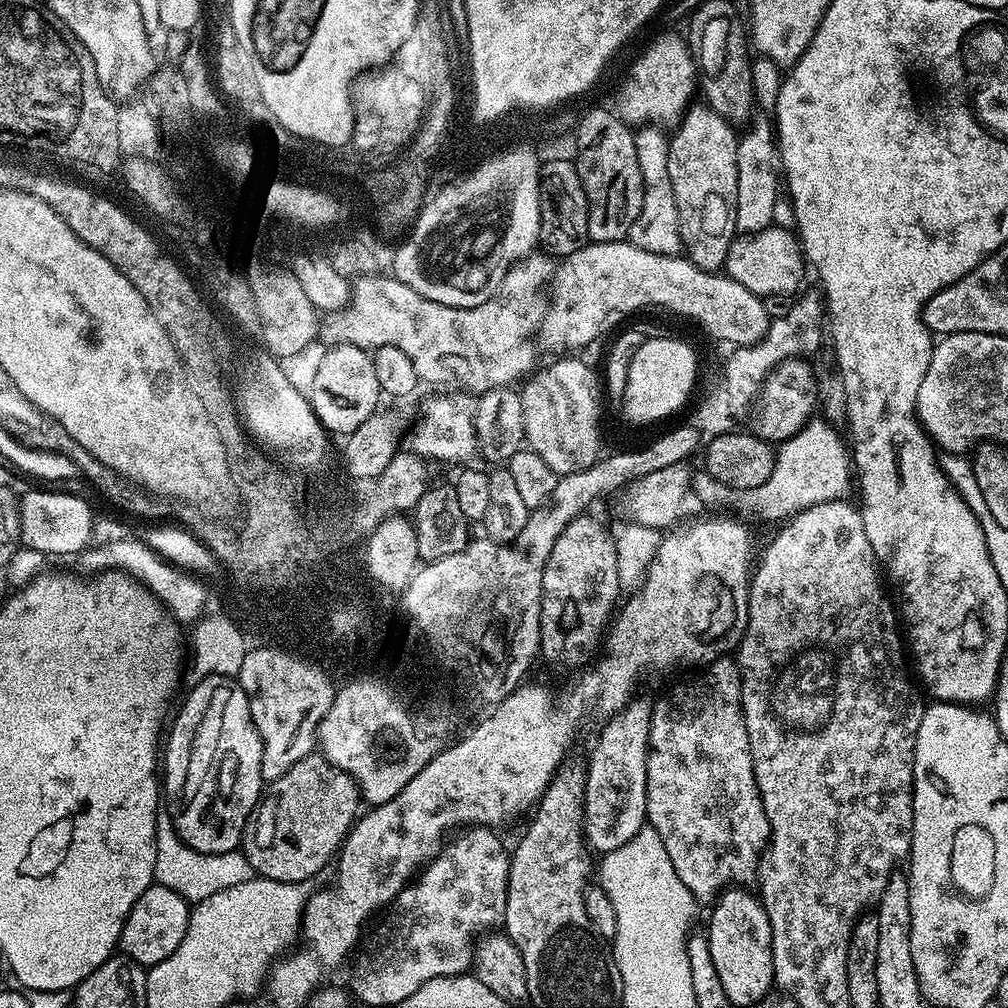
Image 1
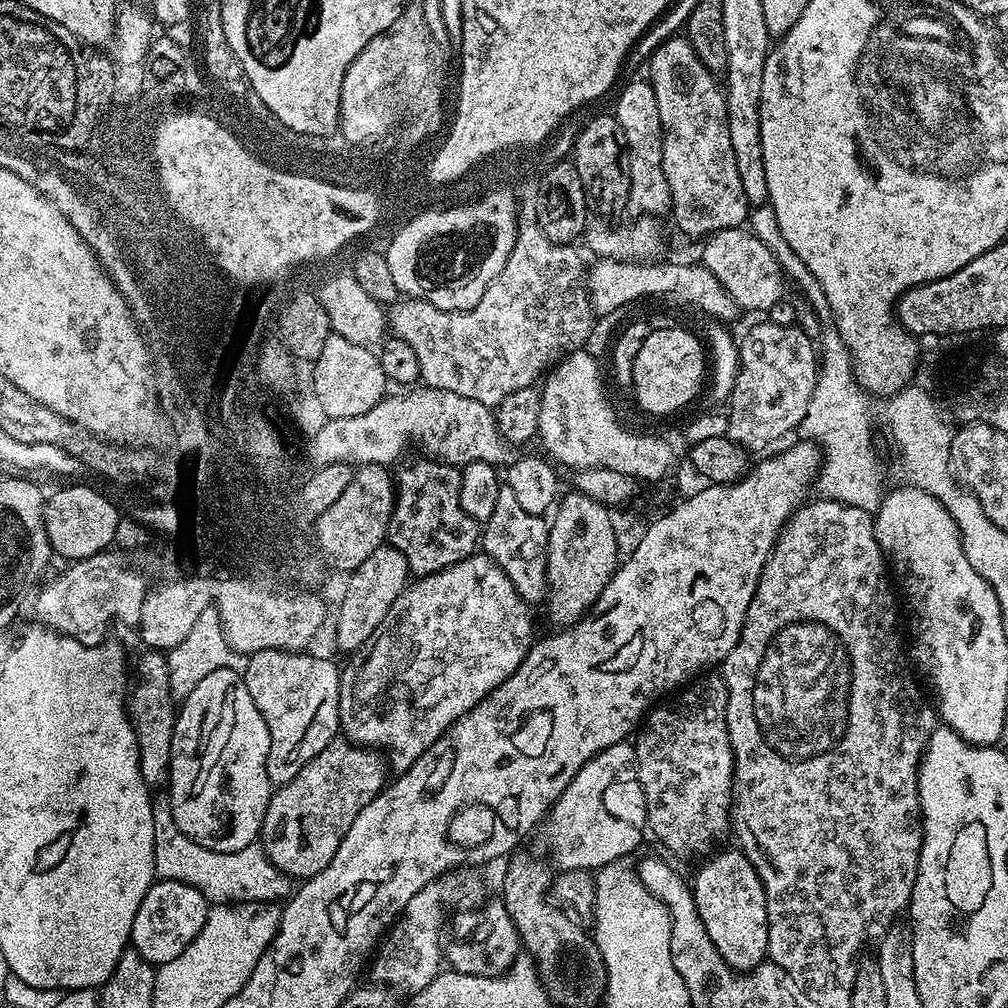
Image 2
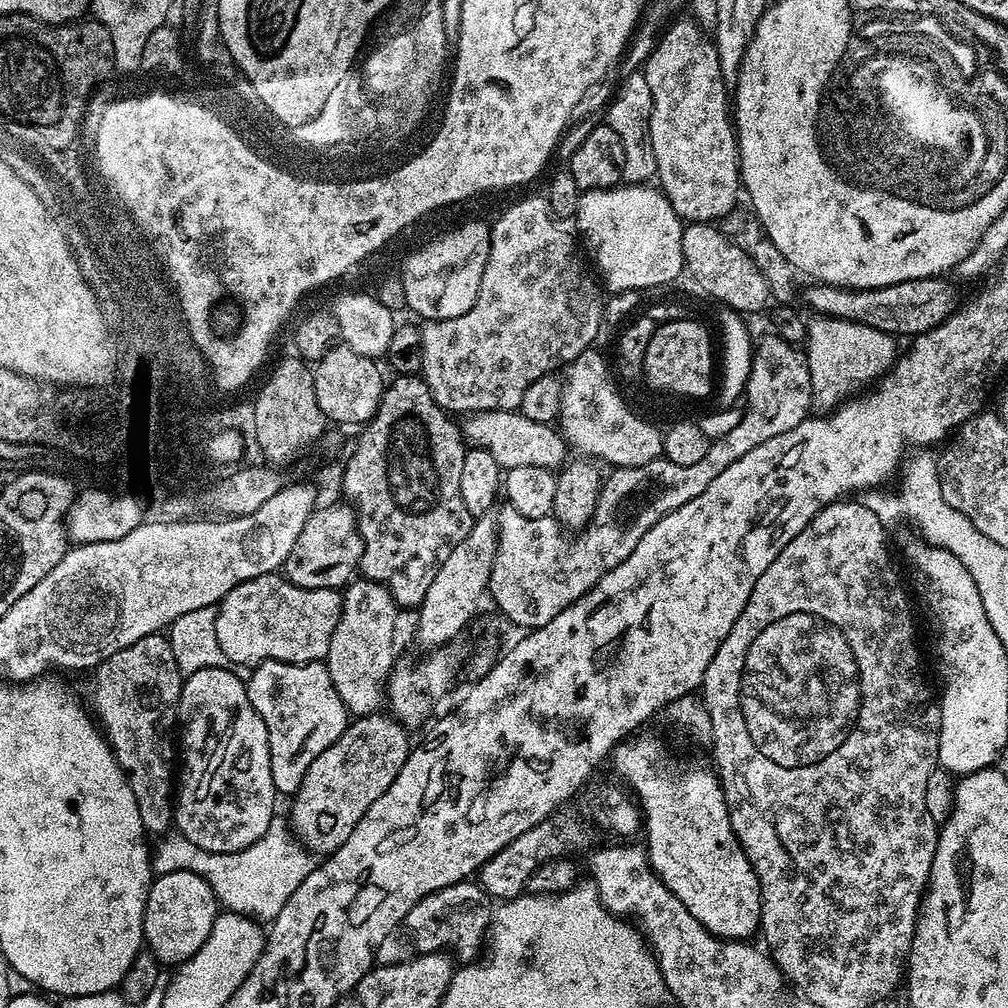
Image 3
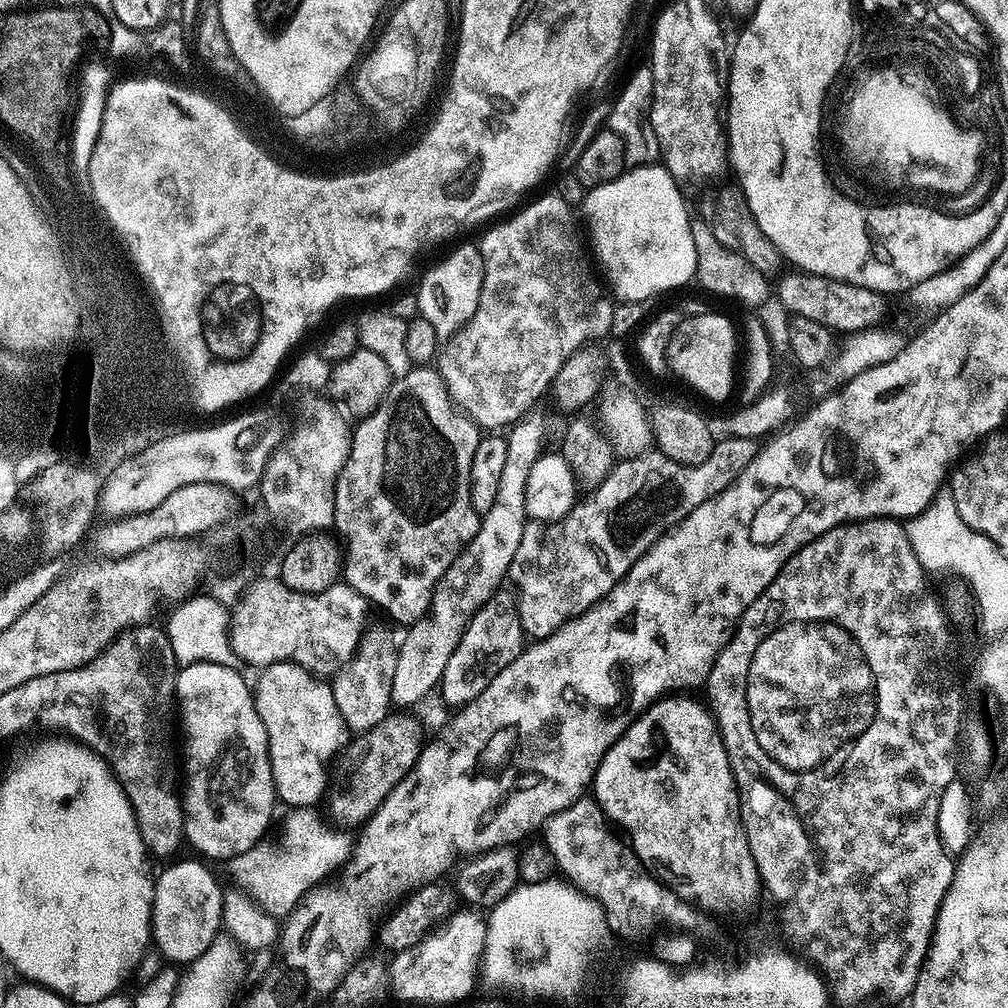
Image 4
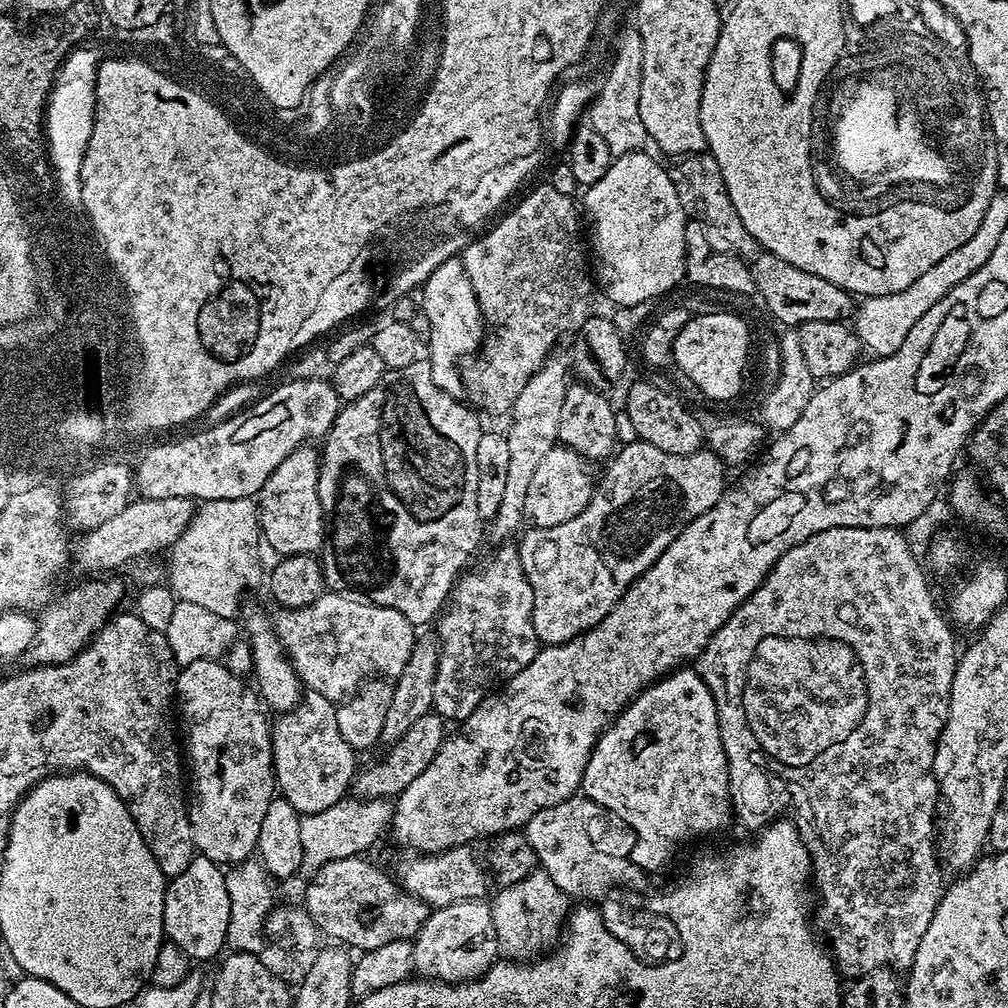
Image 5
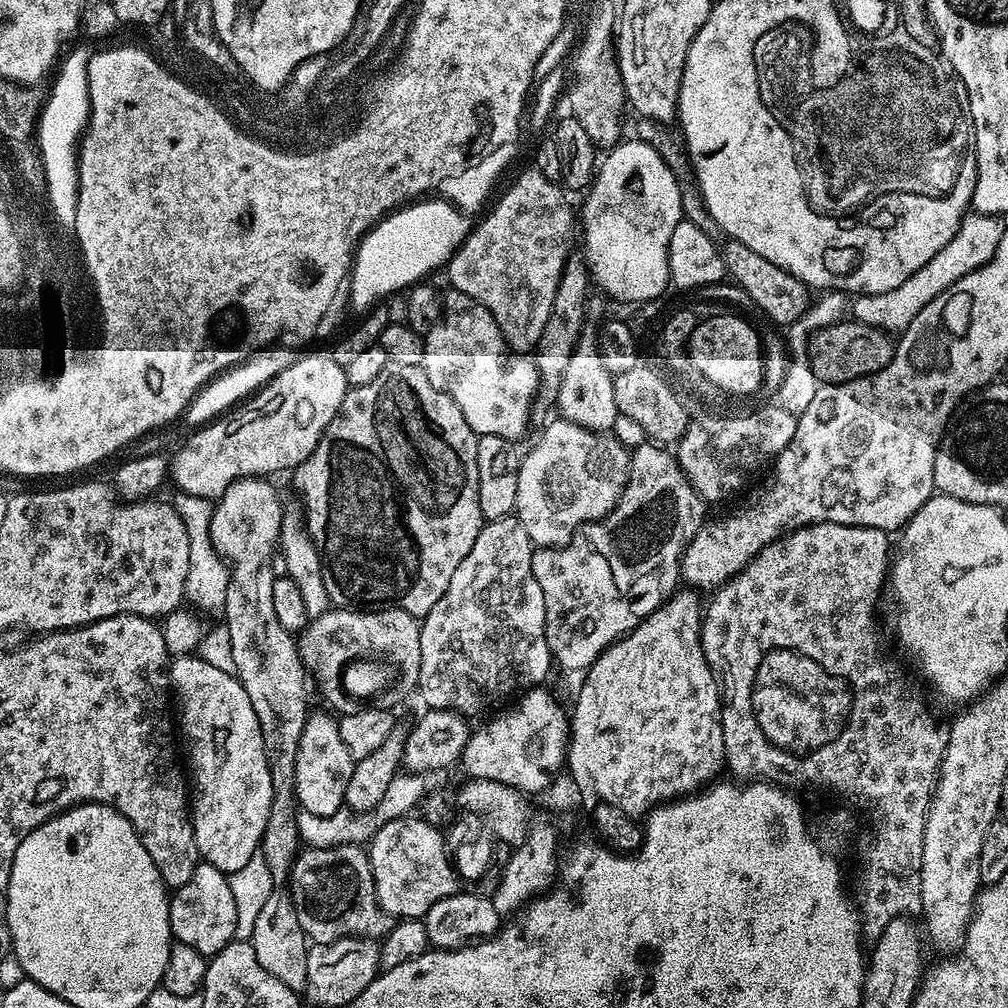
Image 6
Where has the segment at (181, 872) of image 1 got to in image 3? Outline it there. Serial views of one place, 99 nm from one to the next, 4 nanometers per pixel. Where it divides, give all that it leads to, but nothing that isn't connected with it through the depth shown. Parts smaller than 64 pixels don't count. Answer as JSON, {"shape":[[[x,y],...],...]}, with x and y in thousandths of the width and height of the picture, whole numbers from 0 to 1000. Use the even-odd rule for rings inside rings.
{"shape":[[[276,808],[271,809],[261,831],[240,844],[204,844],[178,825],[166,826],[158,833],[149,847],[149,860],[154,868],[176,866],[177,863],[196,867],[208,879],[219,900],[262,915],[274,911],[313,858],[313,848],[294,833],[285,813]]]}

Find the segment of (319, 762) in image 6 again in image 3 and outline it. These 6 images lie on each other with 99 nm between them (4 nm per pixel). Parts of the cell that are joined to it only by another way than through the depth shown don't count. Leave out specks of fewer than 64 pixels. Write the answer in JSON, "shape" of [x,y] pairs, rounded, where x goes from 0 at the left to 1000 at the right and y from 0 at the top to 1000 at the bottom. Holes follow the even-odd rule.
{"shape":[[[261,655],[249,664],[250,672],[245,672],[246,691],[252,704],[260,712],[266,729],[268,740],[268,772],[272,772],[275,787],[293,788],[298,783],[304,764],[308,764],[308,756],[323,744],[341,727],[347,717],[345,701],[335,692],[335,685],[331,685],[331,677],[327,677],[324,658],[285,659],[279,655]]]}

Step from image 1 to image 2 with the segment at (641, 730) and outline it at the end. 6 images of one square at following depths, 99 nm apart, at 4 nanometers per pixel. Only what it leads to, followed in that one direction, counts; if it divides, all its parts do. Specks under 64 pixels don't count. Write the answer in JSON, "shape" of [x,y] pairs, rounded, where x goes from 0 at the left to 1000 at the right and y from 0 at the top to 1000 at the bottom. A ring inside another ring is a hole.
{"shape":[[[623,736],[610,738],[585,752],[569,768],[539,814],[532,841],[544,844],[543,856],[557,865],[567,861],[594,863],[623,851],[619,849],[638,835],[642,815],[643,801],[631,763],[630,741]]]}

